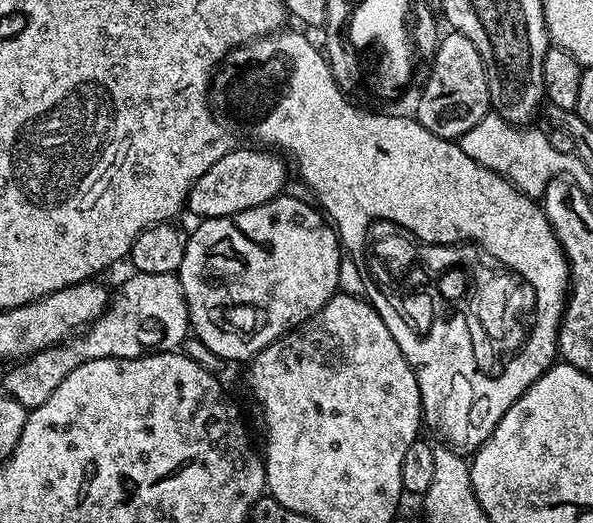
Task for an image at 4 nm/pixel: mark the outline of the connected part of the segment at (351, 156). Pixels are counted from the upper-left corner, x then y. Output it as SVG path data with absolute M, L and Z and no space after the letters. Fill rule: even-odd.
M287 32L268 33L265 37L250 41L242 49L234 49L227 54L214 74L213 89L219 93L227 89L231 97L239 97L243 93L244 103L255 109L255 114L251 117L251 137L255 140L252 142L256 146L286 155L293 165L295 160L300 179L311 188L318 208L338 233L339 244L346 256L352 257L359 265L365 263L369 234L373 226L391 221L392 226L407 228L425 244L475 242L495 257L504 270L521 274L533 285L536 307L526 340L511 358L516 357L494 375L483 373L474 364L472 326L466 316L441 318L435 325L439 333L432 332L426 336L412 331L399 333L401 355L405 355L417 379L426 428L436 429L448 446L464 454L474 455L485 443L485 439L493 435L505 411L509 411L509 407L513 407L513 403L517 403L517 399L525 395L525 391L546 369L556 364L559 324L563 322L563 308L567 305L569 292L569 270L563 246L555 237L543 206L536 198L527 197L513 183L489 171L489 167L481 167L481 163L469 159L465 151L457 148L455 141L447 141L444 137L433 135L433 131L425 131L425 127L421 127L414 116L394 117L391 113L366 113L365 110L350 105L343 100L344 90L335 84L324 50L320 46L318 49L303 33Z

